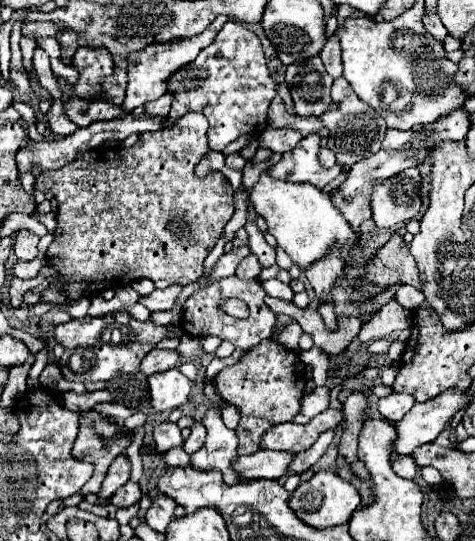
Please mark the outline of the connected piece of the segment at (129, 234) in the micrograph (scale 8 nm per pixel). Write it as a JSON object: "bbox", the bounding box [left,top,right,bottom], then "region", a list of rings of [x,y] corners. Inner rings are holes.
{"bbox":[33,112,233,304],"region":[[[187,112],[175,126],[161,132],[145,132],[131,148],[101,146],[77,154],[77,158],[63,168],[43,170],[35,176],[33,188],[51,192],[59,202],[57,230],[47,250],[47,262],[57,266],[67,276],[65,286],[51,284],[43,292],[43,302],[65,304],[91,296],[105,288],[127,286],[133,280],[149,278],[155,288],[173,284],[187,286],[203,276],[203,262],[223,234],[225,224],[233,216],[233,188],[221,172],[207,178],[193,174],[195,164],[205,156],[207,146],[207,120],[197,112]]]}

